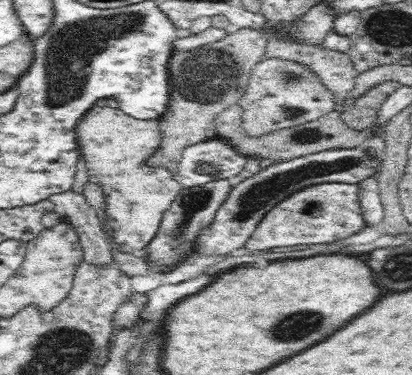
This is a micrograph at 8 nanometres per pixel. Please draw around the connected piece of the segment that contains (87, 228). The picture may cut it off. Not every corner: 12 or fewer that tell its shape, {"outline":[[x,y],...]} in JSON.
{"outline":[[84,194],[52,195],[76,229],[83,259],[113,260],[103,225]]}

